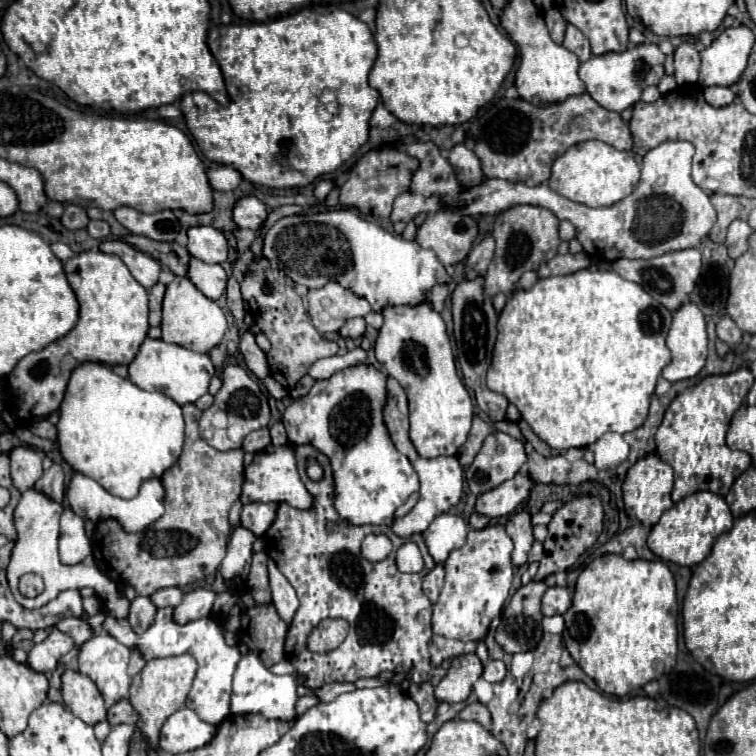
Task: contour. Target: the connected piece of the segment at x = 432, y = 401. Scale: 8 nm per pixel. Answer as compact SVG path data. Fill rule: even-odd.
M421 301L417 305L387 305L383 307L383 327L379 329L375 341L375 357L385 367L385 371L395 377L407 393L409 399L409 439L415 445L417 453L425 459L435 457L453 457L467 441L471 419L473 419L473 403L457 375L457 365L453 357L453 349L445 331L445 323L441 315L433 309L431 301Z

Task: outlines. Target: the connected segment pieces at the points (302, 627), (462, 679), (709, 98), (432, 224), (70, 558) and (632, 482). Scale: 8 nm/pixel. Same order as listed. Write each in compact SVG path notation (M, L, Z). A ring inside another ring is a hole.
M291 445L291 449L297 459L297 469L299 469L301 481L305 483L309 495L313 497L313 507L295 509L287 503L279 503L277 517L273 521L273 529L269 527L267 533L261 537L265 543L265 553L277 563L279 571L293 585L293 589L297 591L297 597L301 601L301 605L289 625L289 633L287 633L287 641L285 641L287 659L293 663L293 667L299 675L307 677L307 683L305 683L307 687L321 687L321 685L333 683L333 681L337 681L337 683L351 681L353 683L361 677L377 677L381 671L393 671L395 667L413 669L419 665L427 669L432 668L429 655L429 643L431 643L431 635L433 635L431 633L431 603L425 597L425 593L421 591L421 581L433 569L435 561L431 559L431 555L427 551L421 551L423 559L425 559L425 567L421 573L405 575L405 573L397 571L395 551L403 543L403 539L397 537L391 531L391 527L385 527L385 535L389 535L389 539L393 541L393 551L389 553L389 557L379 563L367 561L361 555L361 541L367 535L365 527L351 525L349 521L341 519L339 513L335 511L335 505L333 505L335 485L333 485L333 471L331 471L329 459L311 445ZM311 457L317 459L323 467L321 481L311 481L305 475L305 465L307 465L307 459L311 459ZM329 617L341 617L341 619L349 621L349 633L347 633L345 641L337 649L333 649L333 653L327 653L327 655L311 653L307 649L307 637L319 625L319 621L329 619Z
M475 653L455 657L447 675L435 687L437 701L447 701L447 703L465 701L471 693L473 683L481 677L481 673L483 673L483 665Z
M705 87L705 101L711 107L725 107L735 101L735 93L729 87Z
M439 211L427 215L425 223L417 229L415 243L435 251L443 265L455 265L463 261L479 233L479 225L473 217L461 217L451 211Z
M69 507L61 515L61 537L59 537L59 557L67 565L81 563L92 554L92 541L85 533L85 521L77 517Z
M647 455L641 457L635 465L629 467L627 477L623 481L623 503L625 503L625 513L631 519L639 519L643 525L655 525L663 511L667 511L673 501L671 501L671 489L673 489L673 469L669 463L661 461L657 455Z

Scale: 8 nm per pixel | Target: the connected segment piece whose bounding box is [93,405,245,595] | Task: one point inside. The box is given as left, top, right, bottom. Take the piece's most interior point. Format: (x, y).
(188, 543)

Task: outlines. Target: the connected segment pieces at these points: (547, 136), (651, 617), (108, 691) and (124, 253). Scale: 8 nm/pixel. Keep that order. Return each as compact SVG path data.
M587 93L573 95L563 103L553 103L549 107L535 107L523 99L501 97L479 109L477 119L479 135L473 151L479 157L487 179L497 177L521 181L525 185L541 185L549 179L553 161L575 143L599 139L619 151L629 151L633 147L629 127L621 121L621 115L603 109Z
M616 554L597 557L577 577L573 605L563 615L569 635L565 647L601 691L623 697L675 667L677 604L676 584L664 561L627 561Z
M93 635L89 641L85 641L79 647L79 655L77 655L77 659L79 659L79 671L83 675L87 675L87 677L93 679L93 683L101 691L107 707L111 707L113 703L129 697L129 687L131 687L131 677L127 673L129 655L131 655L131 649L125 647L125 645L121 645L111 635Z
M105 239L101 241L99 249L103 253L113 253L117 255L125 265L127 269L131 271L131 275L145 287L145 289L151 289L155 283L157 283L157 277L159 277L159 261L145 255L143 251L135 249L133 245L121 241L121 239Z

